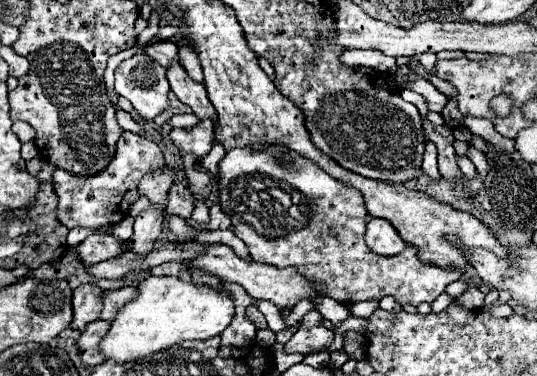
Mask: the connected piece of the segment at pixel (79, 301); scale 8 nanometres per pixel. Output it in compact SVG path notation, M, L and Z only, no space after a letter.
M82 284L74 290L74 298L72 298L72 306L74 306L72 328L74 330L82 332L84 324L100 318L102 294L104 294L104 290L98 288L96 284Z

